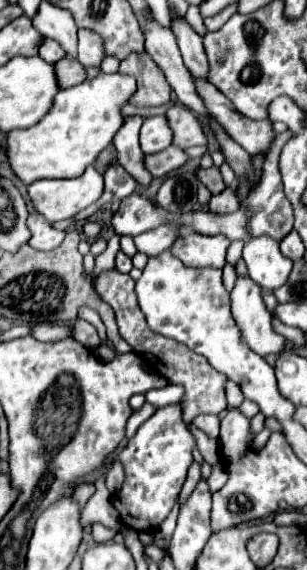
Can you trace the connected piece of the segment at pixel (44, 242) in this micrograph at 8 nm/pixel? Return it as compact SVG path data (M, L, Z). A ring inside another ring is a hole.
M30 214L28 216L28 228L32 232L32 238L30 238L28 244L32 248L36 248L36 250L54 250L54 248L58 248L64 242L64 236L66 236L64 230L52 228L38 214Z

